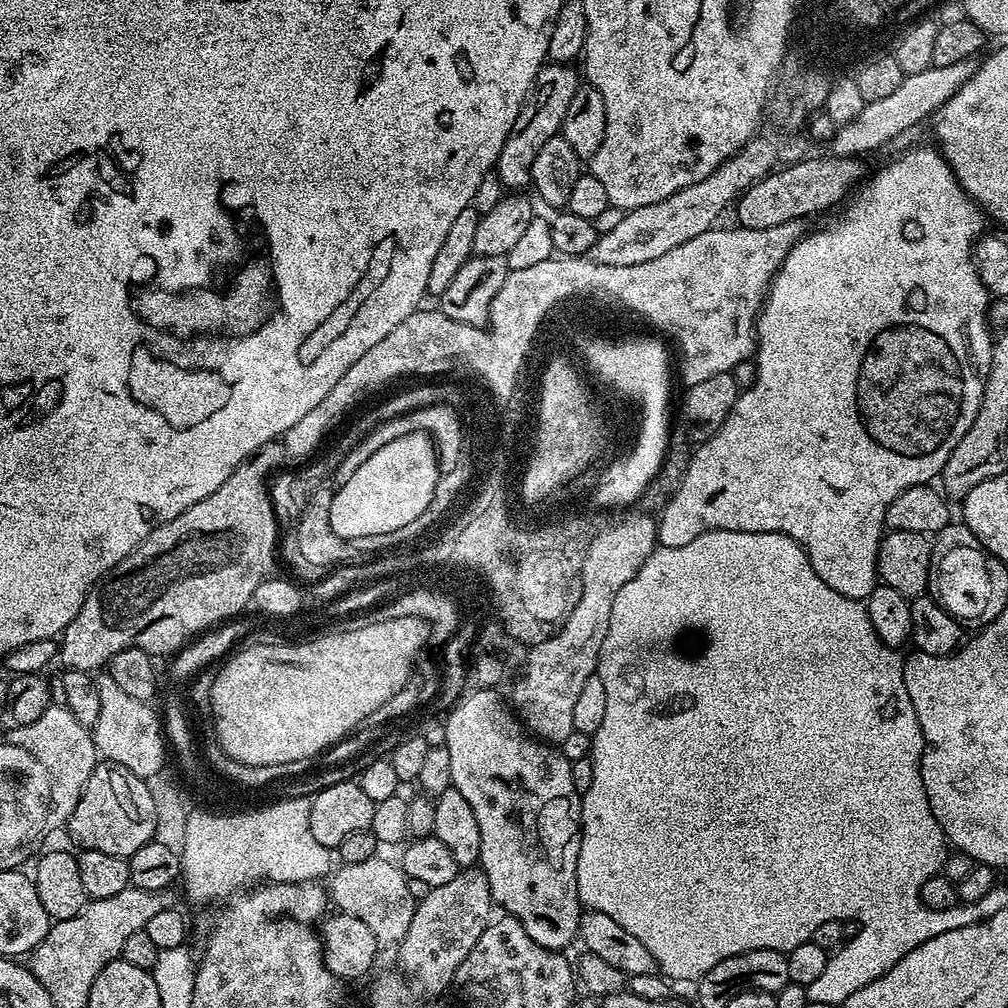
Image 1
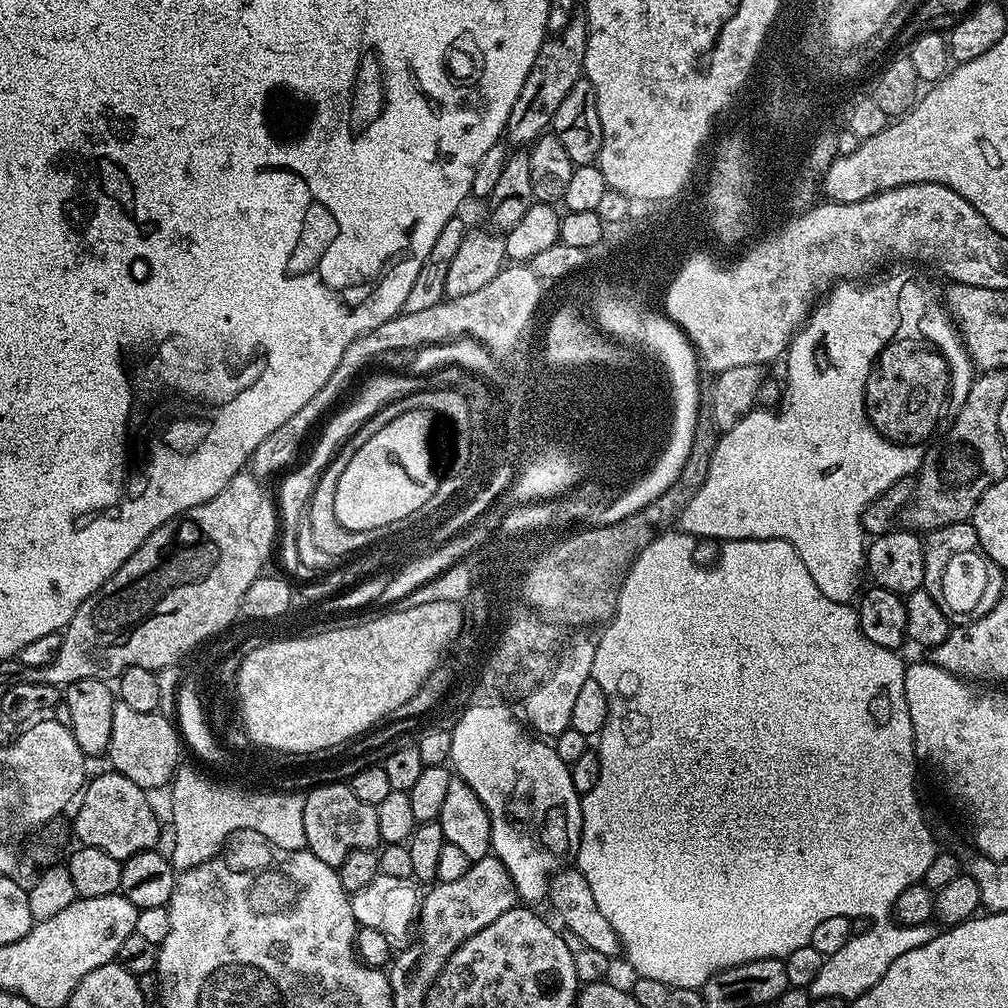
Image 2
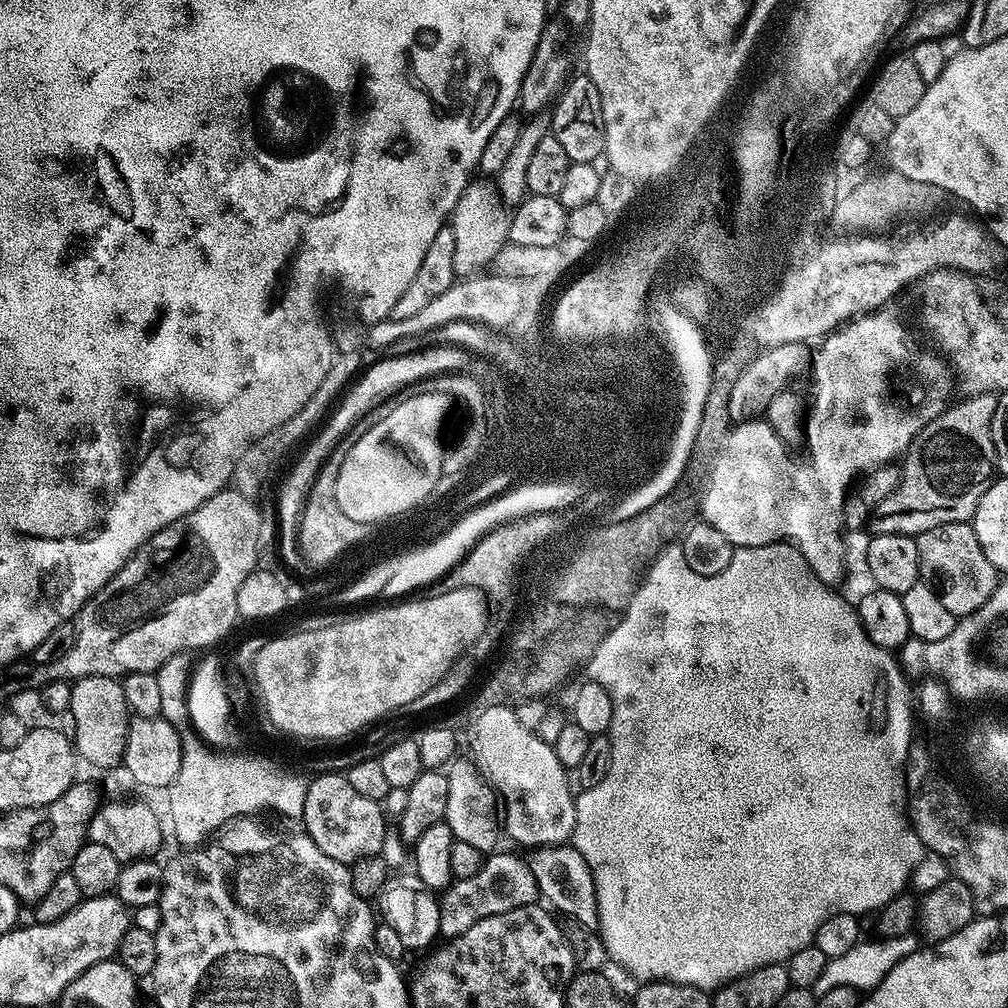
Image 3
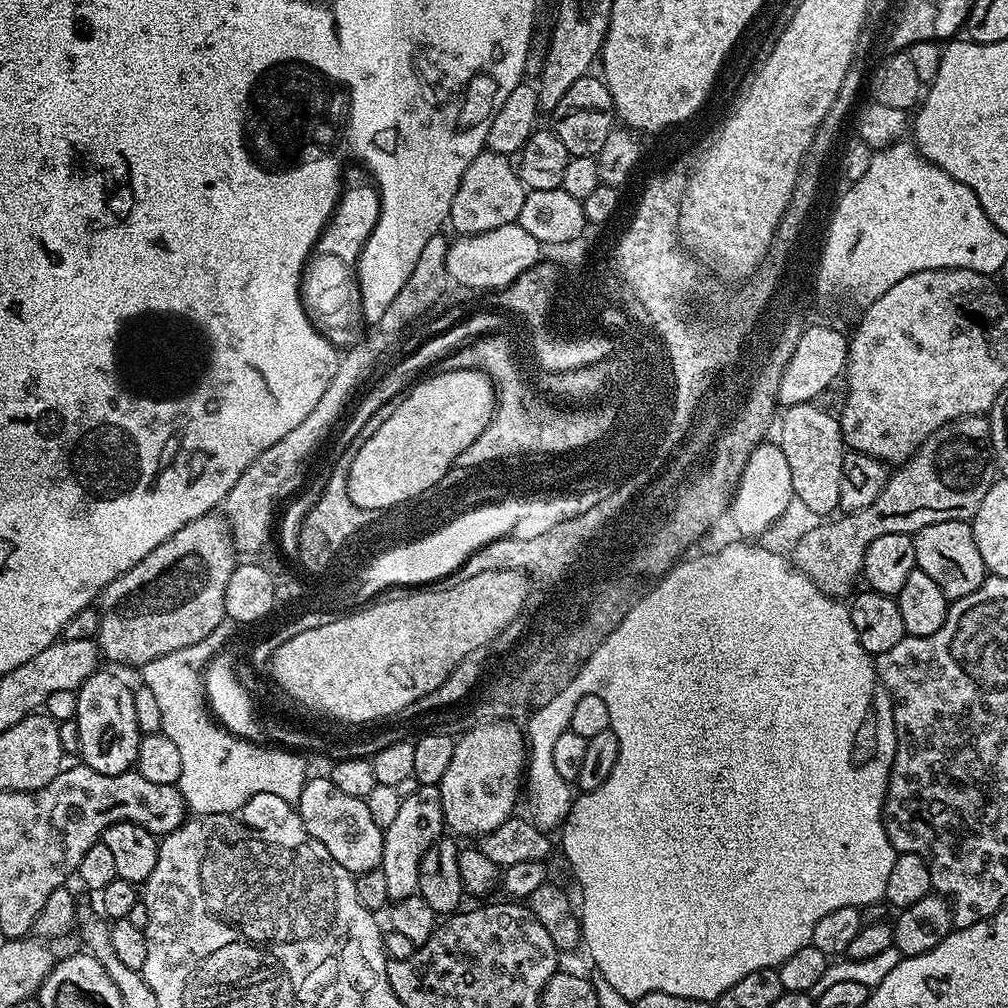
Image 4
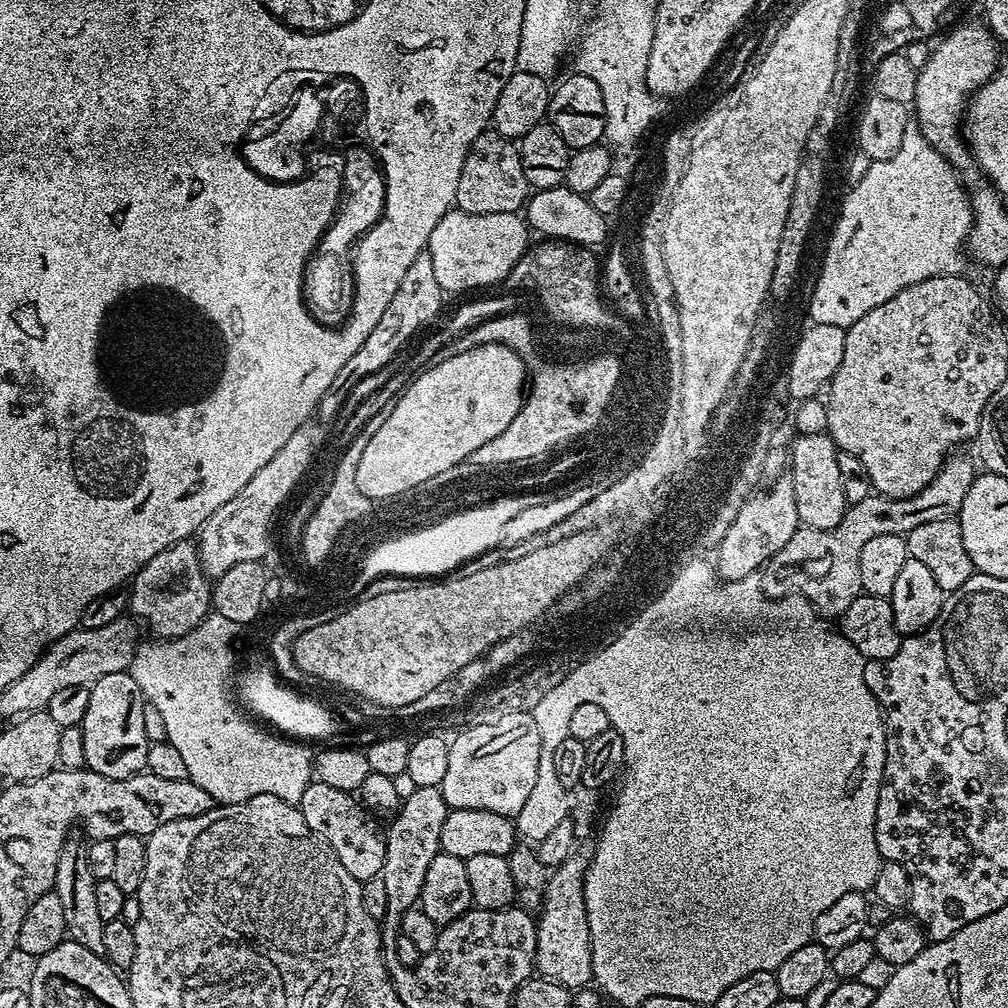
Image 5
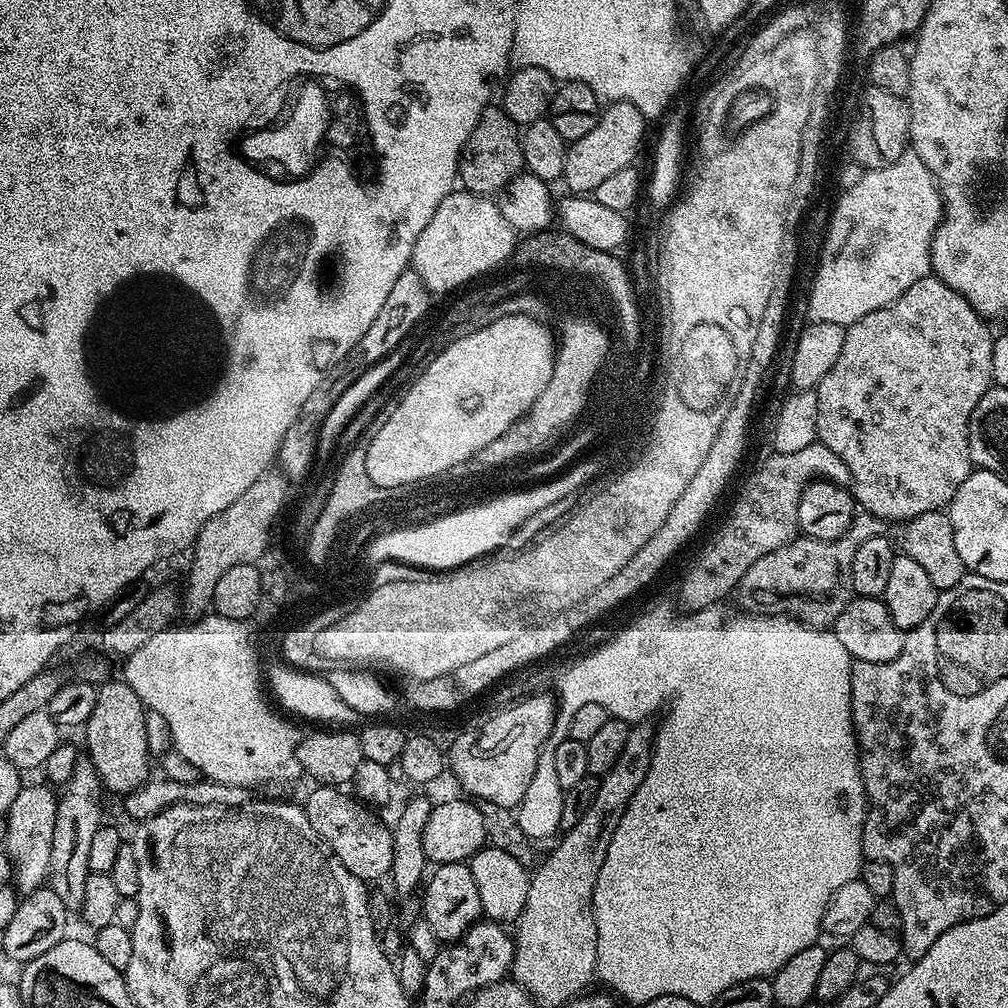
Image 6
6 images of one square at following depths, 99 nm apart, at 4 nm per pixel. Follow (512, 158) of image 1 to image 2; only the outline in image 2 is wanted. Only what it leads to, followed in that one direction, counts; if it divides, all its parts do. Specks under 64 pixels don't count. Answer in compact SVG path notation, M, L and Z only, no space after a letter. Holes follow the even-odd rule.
M577 10L573 12L570 22L566 22L564 29L549 35L542 42L534 58L534 66L530 66L530 74L526 74L526 82L522 82L522 90L510 110L506 129L509 145L530 146L551 129L554 114L558 106L562 106L562 98L566 98L566 94L570 94L570 86L574 86L574 82L584 76L587 37L588 17L583 11Z

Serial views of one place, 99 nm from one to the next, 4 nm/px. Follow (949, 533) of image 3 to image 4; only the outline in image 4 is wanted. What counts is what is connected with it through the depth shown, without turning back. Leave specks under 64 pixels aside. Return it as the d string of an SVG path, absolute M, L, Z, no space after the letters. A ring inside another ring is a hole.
M951 520L950 522L934 522L934 526L926 526L921 532L915 533L914 554L917 569L930 574L930 578L934 578L934 582L938 582L942 594L946 594L946 598L950 602L958 598L966 598L966 594L974 594L974 590L978 590L978 586L982 586L986 569L982 562L982 554L978 554L978 542L974 542L972 525L969 521Z

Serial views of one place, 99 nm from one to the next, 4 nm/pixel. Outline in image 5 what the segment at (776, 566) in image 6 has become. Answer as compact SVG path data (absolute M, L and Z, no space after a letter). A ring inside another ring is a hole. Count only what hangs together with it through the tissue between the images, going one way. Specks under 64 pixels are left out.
M960 454L949 455L930 486L910 498L895 500L889 496L870 494L862 498L862 502L851 505L842 522L830 530L797 527L790 542L778 550L774 564L780 568L788 568L793 564L798 571L804 572L803 591L821 617L843 617L850 602L862 594L862 573L858 567L858 558L862 554L862 546L866 546L870 538L878 534L904 536L914 530L914 526L922 526L922 522L947 520L959 513L962 498L966 498L966 490L970 490L976 481L978 469L966 457L956 455Z

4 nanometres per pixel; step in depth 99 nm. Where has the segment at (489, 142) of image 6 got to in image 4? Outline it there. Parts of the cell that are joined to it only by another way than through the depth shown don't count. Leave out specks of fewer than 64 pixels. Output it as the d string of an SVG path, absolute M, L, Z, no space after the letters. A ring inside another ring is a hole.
M482 151L470 166L466 166L466 174L462 174L458 194L454 194L454 202L448 211L450 228L452 224L456 234L473 236L498 230L498 226L515 224L522 214L525 195L524 183L518 178L513 161L497 152Z

